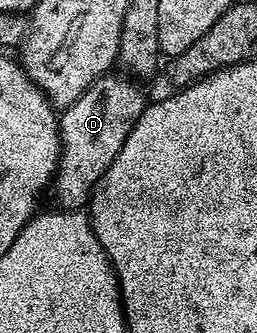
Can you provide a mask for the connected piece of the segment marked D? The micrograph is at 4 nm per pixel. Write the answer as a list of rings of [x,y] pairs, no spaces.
[[[112,76],[99,77],[73,105],[59,114],[60,167],[56,170],[54,190],[65,210],[83,210],[91,201],[98,179],[106,175],[106,167],[114,163],[114,155],[122,151],[126,135],[130,135],[134,123],[144,110],[146,98],[135,85],[137,82],[127,76]]]

